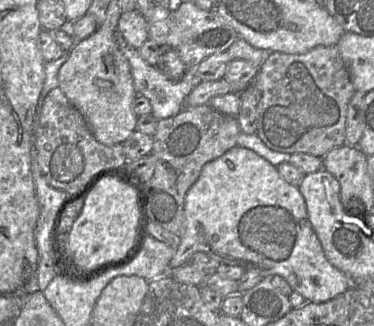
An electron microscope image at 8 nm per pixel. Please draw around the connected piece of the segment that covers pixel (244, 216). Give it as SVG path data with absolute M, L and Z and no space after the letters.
M238 144L217 159L207 162L188 190L185 197L184 230L169 262L169 272L187 264L196 252L206 253L214 265L226 264L255 270L263 278L279 275L306 302L329 301L352 285L351 279L327 260L308 219L305 200L298 187L287 183L269 161Z

